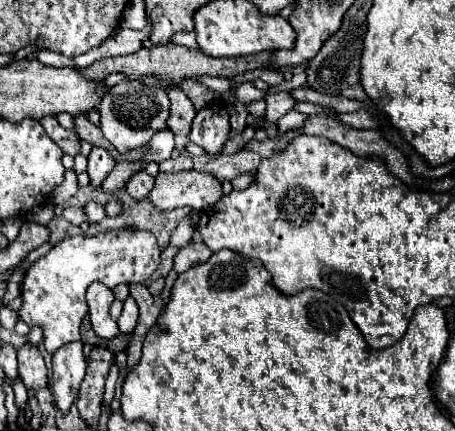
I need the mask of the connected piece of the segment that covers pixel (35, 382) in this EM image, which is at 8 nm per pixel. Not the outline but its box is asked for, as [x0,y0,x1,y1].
[17,343,49,389]

